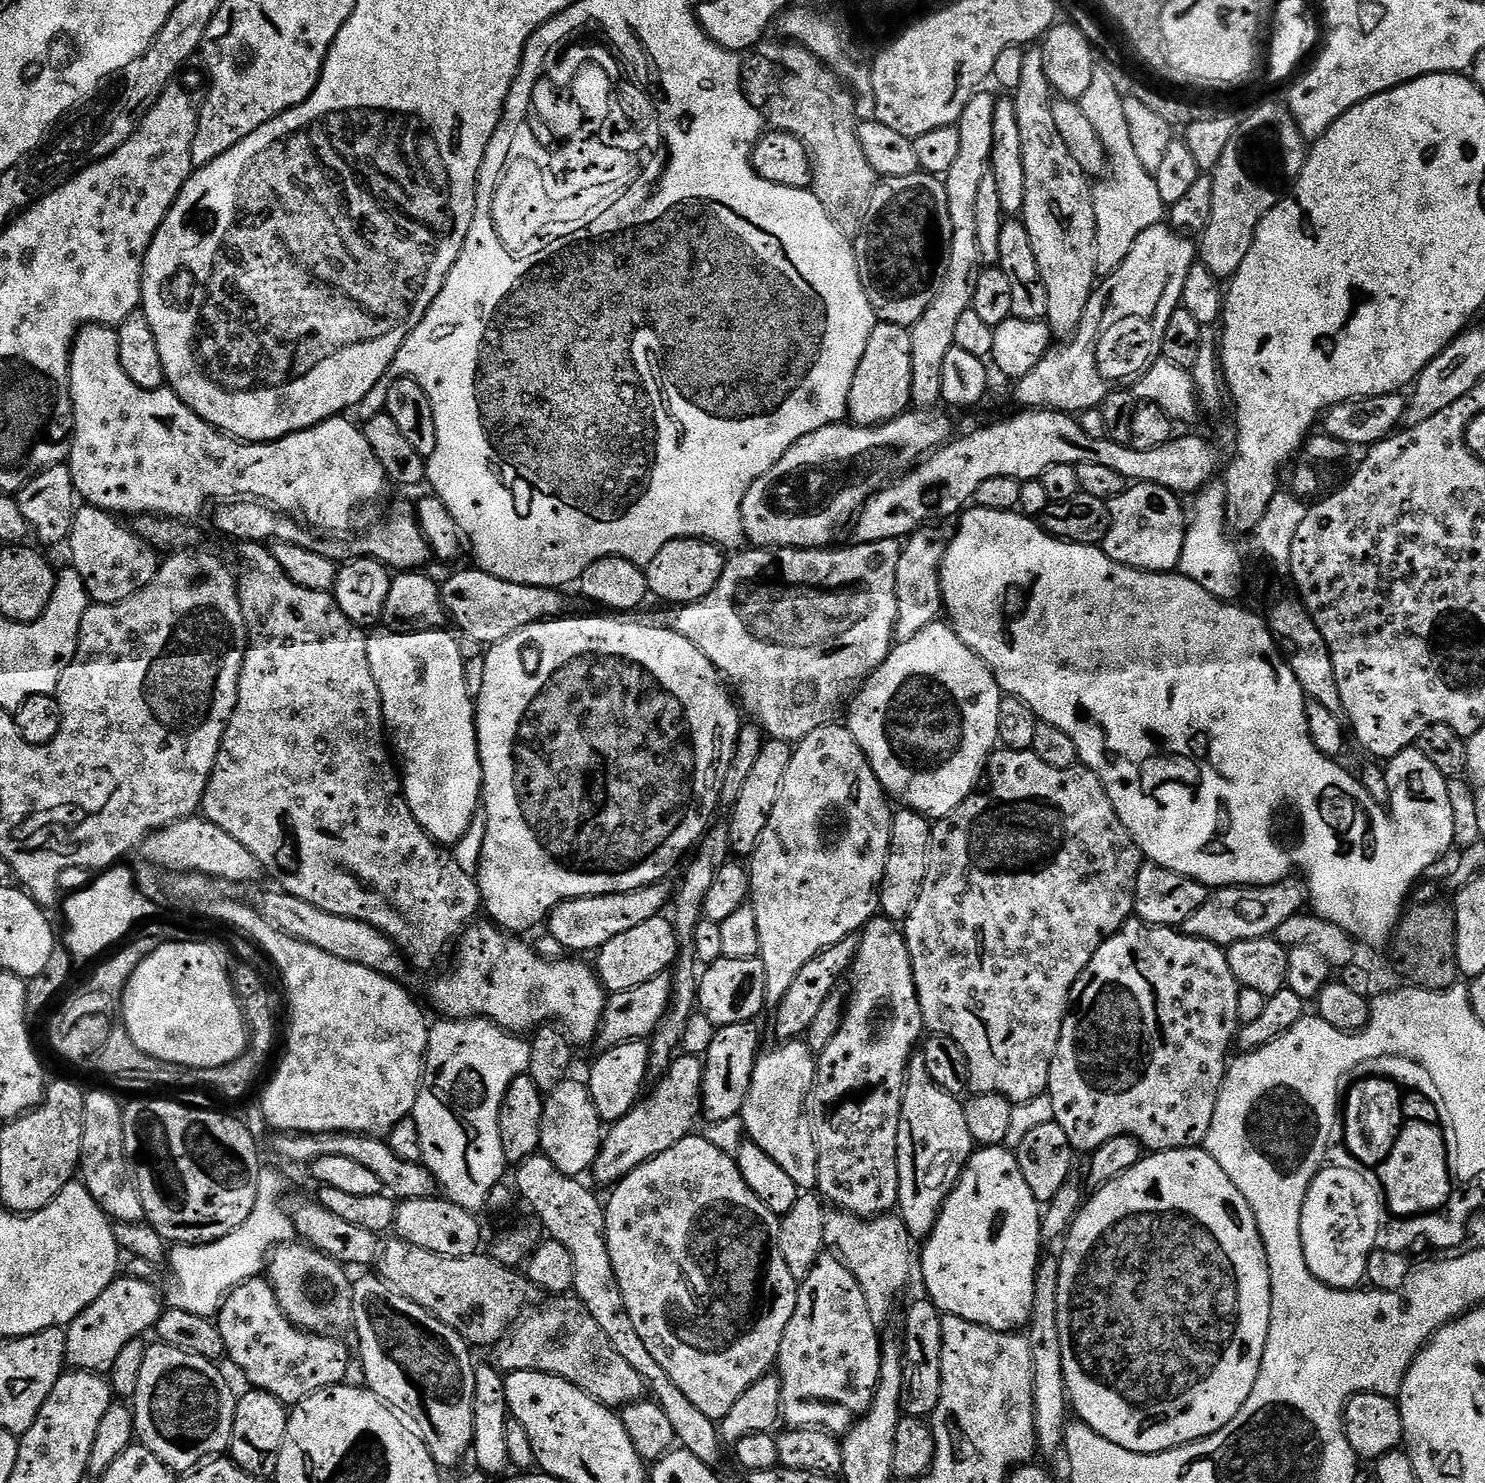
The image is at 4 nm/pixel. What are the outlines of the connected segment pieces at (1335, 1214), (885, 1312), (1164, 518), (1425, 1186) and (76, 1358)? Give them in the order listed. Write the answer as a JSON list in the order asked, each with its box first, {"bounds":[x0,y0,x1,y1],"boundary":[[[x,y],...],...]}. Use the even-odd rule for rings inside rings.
[{"bounds":[1300,1172,1379,1290],"boundary":[[[1328,1172],[1320,1176],[1312,1188],[1311,1196],[1308,1196],[1308,1205],[1304,1209],[1304,1239],[1300,1246],[1304,1251],[1304,1261],[1315,1280],[1320,1281],[1325,1287],[1333,1290],[1340,1288],[1356,1288],[1365,1283],[1368,1275],[1368,1261],[1364,1259],[1372,1246],[1373,1237],[1376,1235],[1376,1222],[1379,1215],[1379,1205],[1376,1202],[1376,1192],[1349,1173]]]},{"bounds":[823,1214,914,1326],"boundary":[[[840,1214],[823,1217],[824,1246],[835,1256],[858,1282],[866,1298],[866,1306],[877,1326],[883,1326],[892,1316],[892,1307],[900,1291],[908,1284],[908,1275],[914,1272],[914,1247],[899,1215],[885,1214],[871,1220],[847,1218]]]},{"bounds":[1102,483,1186,572],"boundary":[[[1133,483],[1107,501],[1110,522],[1102,536],[1102,547],[1113,565],[1141,568],[1144,572],[1174,572],[1184,545],[1186,512],[1171,504],[1155,484]]]},{"bounds":[1384,1128,1448,1213],"boundary":[[[1406,1128],[1388,1166],[1384,1168],[1384,1182],[1390,1192],[1390,1204],[1394,1213],[1424,1212],[1424,1208],[1436,1208],[1448,1192],[1448,1176],[1444,1176],[1444,1160],[1440,1160],[1440,1140],[1432,1128]]]},{"bounds":[66,1278,162,1370],"boundary":[[[144,1278],[127,1279],[113,1280],[111,1286],[89,1308],[86,1308],[77,1320],[72,1321],[71,1331],[74,1330],[80,1335],[69,1335],[66,1340],[66,1360],[73,1369],[100,1370],[98,1368],[103,1366],[104,1356],[109,1355],[108,1357],[114,1358],[120,1353],[122,1346],[128,1344],[129,1340],[143,1337],[145,1335],[143,1332],[151,1333],[160,1321],[162,1300],[160,1296],[156,1297],[155,1290],[147,1284],[149,1281]],[[87,1332],[92,1336],[104,1337],[101,1338],[99,1344],[98,1341],[84,1336]],[[99,1348],[101,1353],[96,1352]]]}]

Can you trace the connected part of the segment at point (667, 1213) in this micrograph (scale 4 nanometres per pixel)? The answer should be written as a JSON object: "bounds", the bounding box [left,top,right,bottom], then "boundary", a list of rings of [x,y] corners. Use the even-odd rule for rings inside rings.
{"bounds":[604,1139,796,1422],"boundary":[[[707,1139],[683,1140],[623,1176],[620,1183],[611,1189],[612,1197],[609,1198],[608,1204],[606,1200],[604,1208],[604,1245],[608,1248],[612,1278],[623,1315],[627,1317],[632,1333],[639,1340],[641,1348],[648,1352],[650,1358],[654,1358],[667,1383],[673,1384],[693,1409],[711,1422],[718,1422],[723,1416],[730,1414],[730,1406],[734,1406],[734,1402],[738,1402],[738,1398],[742,1398],[742,1394],[746,1394],[750,1386],[754,1386],[773,1371],[776,1359],[780,1356],[782,1334],[786,1334],[786,1326],[790,1326],[790,1318],[794,1318],[796,1305],[796,1288],[793,1281],[778,1267],[770,1251],[769,1233],[767,1236],[763,1226],[742,1205],[735,1204],[736,1187],[739,1189],[742,1181],[737,1165],[733,1161],[731,1164],[728,1160],[731,1159],[717,1152]]]}

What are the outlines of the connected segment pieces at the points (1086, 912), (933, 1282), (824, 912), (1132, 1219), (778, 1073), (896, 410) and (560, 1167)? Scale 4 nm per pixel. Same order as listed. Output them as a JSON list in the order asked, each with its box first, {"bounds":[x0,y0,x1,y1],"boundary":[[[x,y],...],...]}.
[{"bounds":[902,750,1142,1105],"boundary":[[[997,750],[988,757],[986,765],[986,784],[988,780],[988,792],[983,790],[977,791],[975,794],[966,797],[966,799],[952,811],[949,816],[937,819],[932,824],[932,849],[928,855],[928,869],[926,870],[926,878],[920,887],[918,898],[914,902],[914,906],[910,910],[910,914],[902,921],[902,931],[904,933],[904,941],[908,947],[910,954],[910,962],[912,963],[912,974],[914,976],[914,986],[916,987],[916,998],[920,1003],[920,1016],[924,1020],[925,1029],[932,1036],[942,1036],[945,1040],[952,1040],[958,1046],[958,1050],[962,1050],[962,1054],[968,1063],[968,1088],[977,1096],[1003,1096],[1006,1100],[1011,1100],[1013,1105],[1021,1105],[1025,1101],[1031,1101],[1038,1096],[1045,1095],[1048,1087],[1048,1070],[1052,1065],[1052,1059],[1056,1053],[1056,1047],[1060,1041],[1060,1031],[1064,1025],[1064,1017],[1069,1015],[1070,1004],[1068,1008],[1068,995],[1077,987],[1076,979],[1083,977],[1088,971],[1088,964],[1094,958],[1094,954],[1109,940],[1120,927],[1127,924],[1133,915],[1136,907],[1136,882],[1138,873],[1136,873],[1136,859],[1141,859],[1142,853],[1132,840],[1132,836],[1124,829],[1116,817],[1116,811],[1108,800],[1104,789],[1100,787],[1100,781],[1096,779],[1093,773],[1087,770],[1069,770],[1062,772],[1057,768],[1052,768],[1049,764],[1041,762],[1036,753],[1029,750],[1026,752],[1010,752],[1007,750]]]},{"bounds":[918,1146,1042,1332],"boundary":[[[1004,1146],[973,1151],[956,1189],[946,1198],[936,1225],[923,1241],[924,1249],[918,1252],[918,1272],[924,1275],[927,1299],[944,1316],[957,1316],[995,1332],[1023,1329],[1034,1306],[1036,1268],[1042,1257],[1041,1215],[1042,1204],[1026,1184],[1015,1151]]]},{"bounds":[748,727,894,1006],"boundary":[[[822,727],[795,745],[790,758],[790,766],[782,778],[780,793],[770,810],[770,818],[766,822],[766,828],[762,830],[760,841],[756,843],[756,848],[750,857],[750,863],[752,863],[752,868],[750,867],[748,872],[750,907],[754,910],[758,930],[758,942],[760,943],[758,959],[764,966],[764,998],[772,1006],[782,1002],[786,990],[790,990],[794,978],[798,978],[798,970],[802,970],[802,966],[806,966],[806,962],[810,962],[818,954],[822,954],[822,950],[842,942],[847,936],[859,933],[864,925],[873,919],[878,912],[880,883],[884,881],[894,812],[893,809],[888,809],[889,801],[886,799],[886,793],[881,788],[880,783],[876,781],[876,776],[872,773],[872,767],[869,766],[866,757],[860,753],[860,748],[856,745],[852,736],[849,735],[847,727],[836,727]]]},{"bounds":[1057,1147,1272,1456],"boundary":[[[1203,1147],[1172,1148],[1168,1152],[1145,1155],[1133,1168],[1103,1184],[1087,1197],[1076,1221],[1068,1229],[1068,1235],[1063,1237],[1063,1244],[1064,1253],[1060,1252],[1058,1256],[1057,1326],[1061,1338],[1064,1391],[1068,1394],[1071,1411],[1080,1415],[1077,1416],[1079,1423],[1085,1424],[1114,1446],[1138,1456],[1168,1452],[1221,1432],[1236,1417],[1238,1410],[1242,1410],[1254,1390],[1272,1313],[1272,1279],[1262,1229],[1256,1225],[1246,1198],[1236,1189],[1222,1166],[1218,1166],[1218,1162],[1214,1162],[1212,1155]]]},{"bounds":[739,1042,816,1194],"boundary":[[[784,1042],[773,1052],[765,1051],[757,1059],[750,1090],[739,1117],[744,1121],[744,1131],[750,1144],[766,1156],[801,1193],[808,1194],[816,1187],[816,1151],[812,1141],[812,1129],[806,1119],[808,1098],[816,1077],[816,1060],[808,1046],[802,1042]]]},{"bounds":[847,331,912,428],"boundary":[[[873,331],[871,338],[866,342],[862,362],[858,362],[858,370],[850,386],[847,415],[853,416],[851,419],[857,425],[866,428],[874,428],[878,424],[886,424],[898,416],[903,416],[910,404],[912,364],[908,346],[903,339],[900,341],[888,332],[891,331]]]},{"bounds":[540,1078,602,1178],"boundary":[[[566,1078],[552,1092],[547,1093],[544,1113],[540,1123],[540,1147],[542,1156],[552,1163],[555,1171],[567,1178],[580,1178],[591,1169],[600,1152],[602,1124],[592,1109],[588,1089],[572,1078]]]}]

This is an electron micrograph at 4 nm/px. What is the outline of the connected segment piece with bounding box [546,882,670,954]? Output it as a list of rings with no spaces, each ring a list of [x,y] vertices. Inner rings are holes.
[[[667,883],[651,884],[645,888],[639,888],[633,892],[626,894],[614,894],[613,896],[591,896],[590,898],[582,898],[581,900],[566,900],[563,904],[559,904],[555,910],[548,915],[546,921],[546,929],[552,935],[552,940],[556,944],[561,944],[568,952],[592,952],[599,953],[602,946],[606,946],[606,942],[610,942],[610,938],[618,938],[618,934],[626,934],[626,930],[634,930],[634,926],[642,926],[642,922],[650,922],[657,919],[661,915],[660,912],[669,907],[670,892],[668,896]]]

